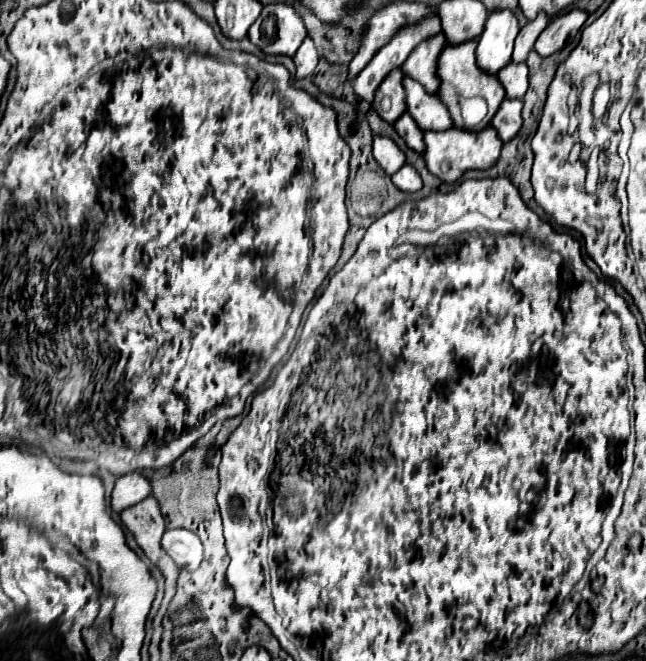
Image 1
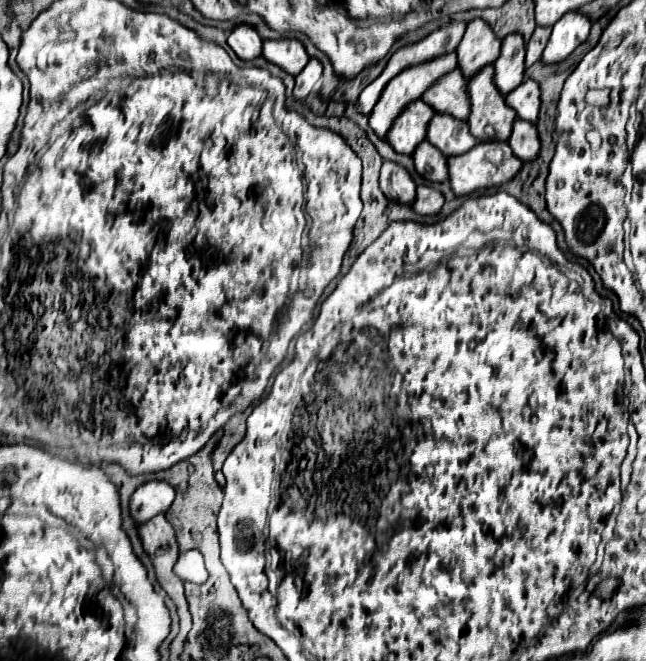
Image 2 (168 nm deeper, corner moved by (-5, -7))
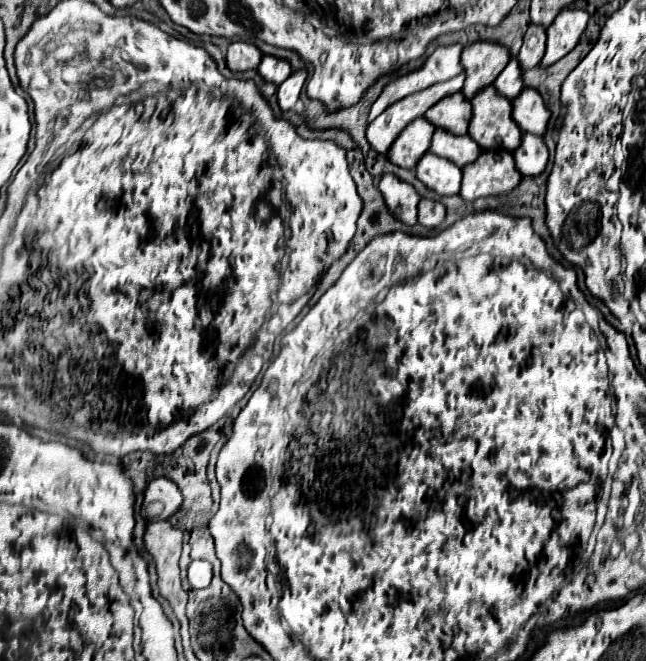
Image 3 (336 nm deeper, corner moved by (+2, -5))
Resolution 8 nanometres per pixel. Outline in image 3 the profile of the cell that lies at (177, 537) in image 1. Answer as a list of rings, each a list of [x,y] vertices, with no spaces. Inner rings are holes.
[[[193,561],[189,565],[189,571],[187,571],[187,579],[189,579],[189,585],[193,589],[203,589],[211,583],[213,579],[213,567],[209,561]]]

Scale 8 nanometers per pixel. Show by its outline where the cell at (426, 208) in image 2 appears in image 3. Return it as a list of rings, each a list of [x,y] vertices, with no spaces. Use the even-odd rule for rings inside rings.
[[[421,199],[419,203],[419,223],[427,229],[435,229],[445,219],[445,207],[431,199]]]

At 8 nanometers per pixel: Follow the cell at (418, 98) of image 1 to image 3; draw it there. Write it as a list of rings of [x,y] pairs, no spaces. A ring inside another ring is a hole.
[[[437,129],[433,135],[433,143],[431,143],[431,153],[453,161],[455,165],[463,167],[469,165],[471,161],[475,161],[475,157],[479,157],[479,145],[475,145],[475,141],[471,141],[469,135],[453,135],[453,133],[445,133],[443,129]]]

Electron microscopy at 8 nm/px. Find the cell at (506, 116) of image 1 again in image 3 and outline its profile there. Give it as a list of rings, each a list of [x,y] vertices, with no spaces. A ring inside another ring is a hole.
[[[525,133],[519,149],[513,153],[515,157],[515,167],[523,177],[537,177],[545,171],[549,153],[543,137]]]

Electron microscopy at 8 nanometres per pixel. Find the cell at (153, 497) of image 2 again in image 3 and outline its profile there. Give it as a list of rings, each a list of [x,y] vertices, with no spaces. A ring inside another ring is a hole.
[[[167,477],[153,479],[143,497],[143,517],[147,521],[163,521],[179,513],[183,505],[181,489]]]

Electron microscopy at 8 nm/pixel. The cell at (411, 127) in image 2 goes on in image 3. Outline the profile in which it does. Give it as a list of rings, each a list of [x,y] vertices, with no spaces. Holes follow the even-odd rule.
[[[425,117],[415,119],[391,145],[389,159],[403,169],[415,169],[423,153],[427,153],[431,147],[433,131],[435,127]]]

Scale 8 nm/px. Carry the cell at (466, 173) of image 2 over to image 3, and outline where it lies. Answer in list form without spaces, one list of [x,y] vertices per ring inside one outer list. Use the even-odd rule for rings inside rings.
[[[499,149],[499,153],[485,151],[485,153],[479,155],[479,159],[475,163],[463,167],[463,185],[461,185],[461,193],[459,195],[465,201],[475,201],[479,197],[489,197],[489,195],[507,195],[507,193],[511,193],[519,185],[519,181],[521,181],[521,173],[515,169],[515,161],[513,161],[513,155],[511,153],[507,153],[503,149]]]

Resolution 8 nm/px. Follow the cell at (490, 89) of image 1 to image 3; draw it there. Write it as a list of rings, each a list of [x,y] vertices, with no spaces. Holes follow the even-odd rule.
[[[485,87],[473,101],[473,119],[469,137],[483,149],[507,149],[513,153],[523,137],[511,115],[511,101],[499,95],[495,87]]]

